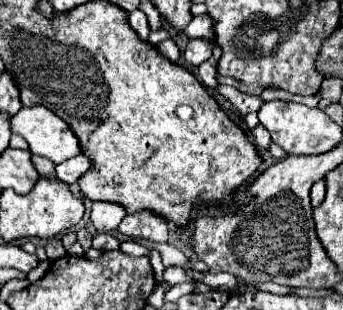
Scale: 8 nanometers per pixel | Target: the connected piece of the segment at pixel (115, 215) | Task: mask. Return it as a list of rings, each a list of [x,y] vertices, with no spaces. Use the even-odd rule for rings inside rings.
[[[92,203],[92,213],[90,213],[90,221],[96,227],[96,231],[100,233],[112,233],[120,219],[124,219],[126,211],[122,207],[118,207],[116,203]]]

